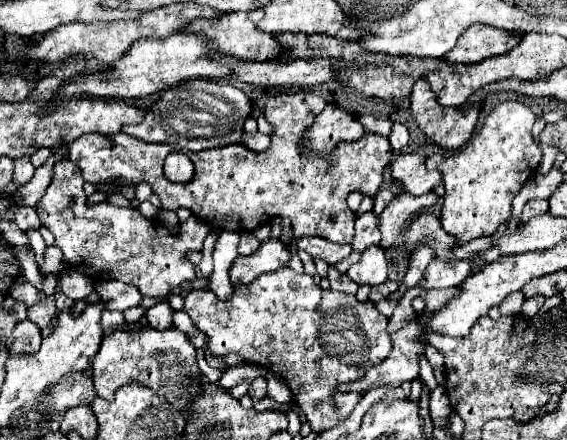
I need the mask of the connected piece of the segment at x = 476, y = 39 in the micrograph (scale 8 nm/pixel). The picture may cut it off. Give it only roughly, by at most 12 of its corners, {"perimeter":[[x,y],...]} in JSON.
{"perimeter":[[471,27],[443,59],[481,63],[511,51],[519,37]]}

